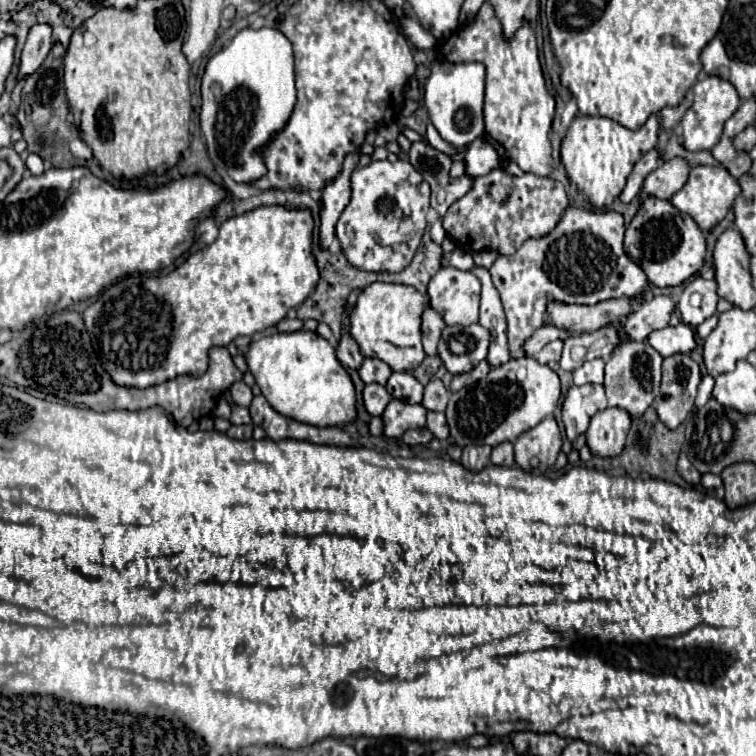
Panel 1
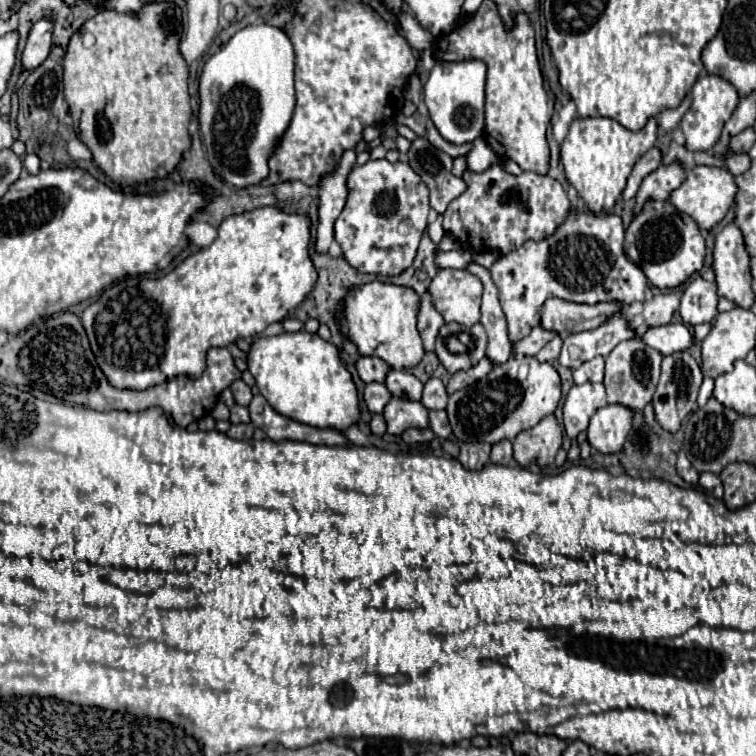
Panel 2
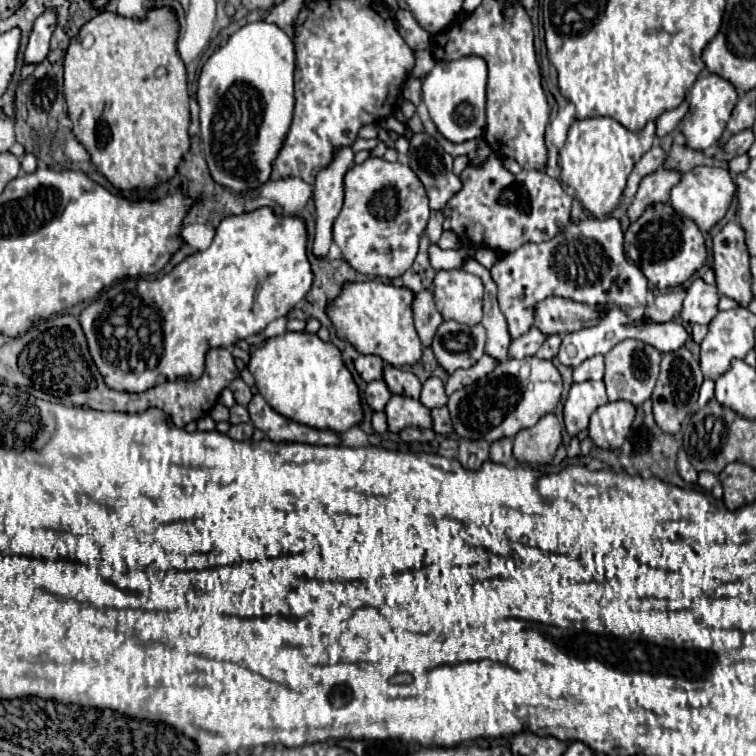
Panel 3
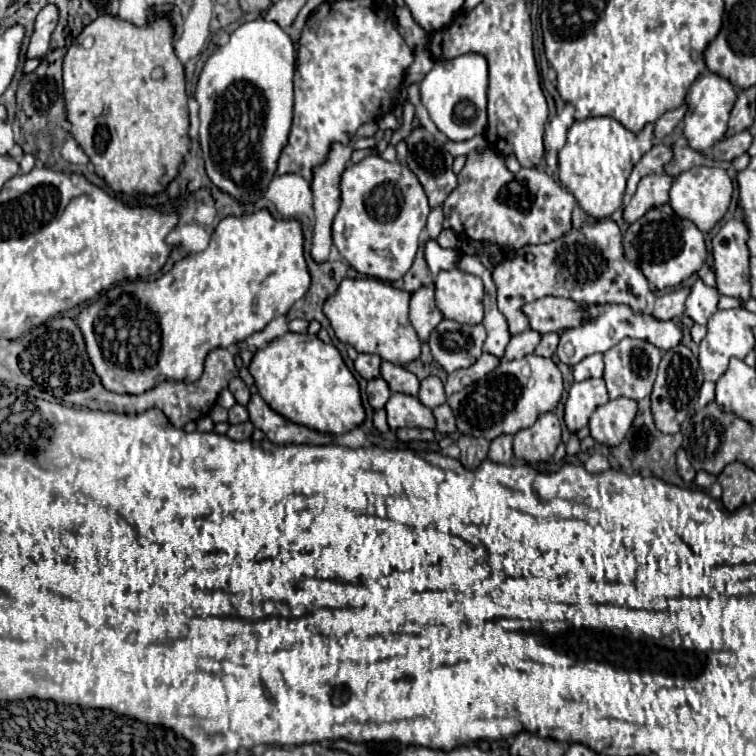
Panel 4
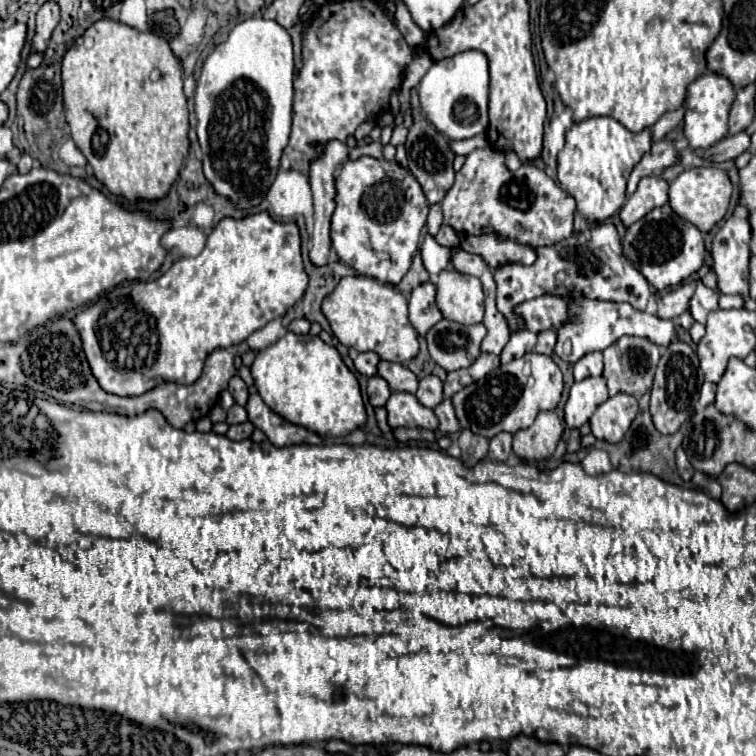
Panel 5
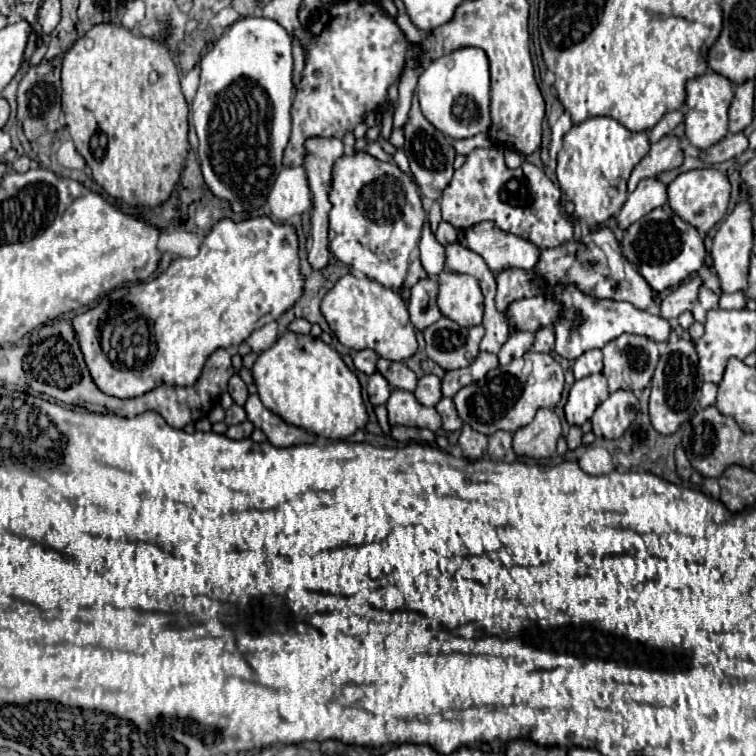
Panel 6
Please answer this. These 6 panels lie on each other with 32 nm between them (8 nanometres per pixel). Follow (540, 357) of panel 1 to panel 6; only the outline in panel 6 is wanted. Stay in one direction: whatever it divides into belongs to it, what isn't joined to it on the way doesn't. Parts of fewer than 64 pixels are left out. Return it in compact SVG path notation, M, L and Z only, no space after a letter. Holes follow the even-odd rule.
M548 326L548 328L538 328L534 332L534 346L532 350L534 352L550 352L554 346L554 330Z

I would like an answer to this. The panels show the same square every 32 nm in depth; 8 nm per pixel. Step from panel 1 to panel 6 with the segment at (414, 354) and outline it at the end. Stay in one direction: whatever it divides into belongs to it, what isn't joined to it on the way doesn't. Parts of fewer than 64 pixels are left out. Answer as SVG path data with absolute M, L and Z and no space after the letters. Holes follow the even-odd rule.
M342 276L334 284L334 288L324 296L320 310L336 338L352 350L370 348L382 358L404 362L418 348L414 326L408 318L404 298L396 290L384 288L366 276Z

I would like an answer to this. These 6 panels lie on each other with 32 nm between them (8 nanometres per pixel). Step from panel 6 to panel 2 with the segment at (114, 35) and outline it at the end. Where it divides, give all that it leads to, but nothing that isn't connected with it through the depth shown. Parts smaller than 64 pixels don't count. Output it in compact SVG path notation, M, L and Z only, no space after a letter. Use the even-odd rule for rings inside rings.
M154 2L154 4L142 6L140 14L132 14L132 16L120 14L114 10L98 12L94 18L90 18L88 22L82 24L82 28L72 36L72 40L68 44L68 50L64 56L64 96L66 96L66 102L70 104L70 116L74 122L74 130L78 134L78 138L92 152L96 166L120 186L132 186L132 184L142 184L142 182L150 182L156 178L166 178L178 166L182 154L190 148L188 124L192 118L192 110L190 110L190 94L188 94L188 66L186 66L186 62L178 50L180 36L182 36L182 12L180 12L180 8L176 8L170 2Z

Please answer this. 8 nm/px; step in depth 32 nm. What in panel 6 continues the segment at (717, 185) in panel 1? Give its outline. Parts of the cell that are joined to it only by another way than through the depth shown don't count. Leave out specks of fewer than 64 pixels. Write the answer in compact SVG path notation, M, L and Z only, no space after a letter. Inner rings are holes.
M700 168L700 170L690 170L682 172L676 180L668 184L668 204L670 208L688 224L692 224L702 236L716 226L728 208L730 200L730 182L724 172L716 168Z

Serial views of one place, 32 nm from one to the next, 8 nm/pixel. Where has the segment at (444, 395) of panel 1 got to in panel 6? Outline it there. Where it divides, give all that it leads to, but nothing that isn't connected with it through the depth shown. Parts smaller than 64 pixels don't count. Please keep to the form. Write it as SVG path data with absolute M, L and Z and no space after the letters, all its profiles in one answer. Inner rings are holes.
M426 374L426 376L418 378L418 386L414 390L414 396L424 406L436 406L438 400L442 398L440 378L434 376L434 374Z

